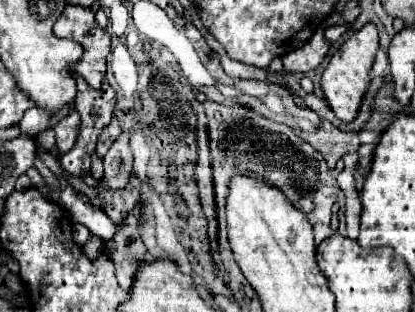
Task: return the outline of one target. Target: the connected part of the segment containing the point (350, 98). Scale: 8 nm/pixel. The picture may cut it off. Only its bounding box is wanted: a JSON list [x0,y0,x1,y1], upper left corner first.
[321,23,379,121]

